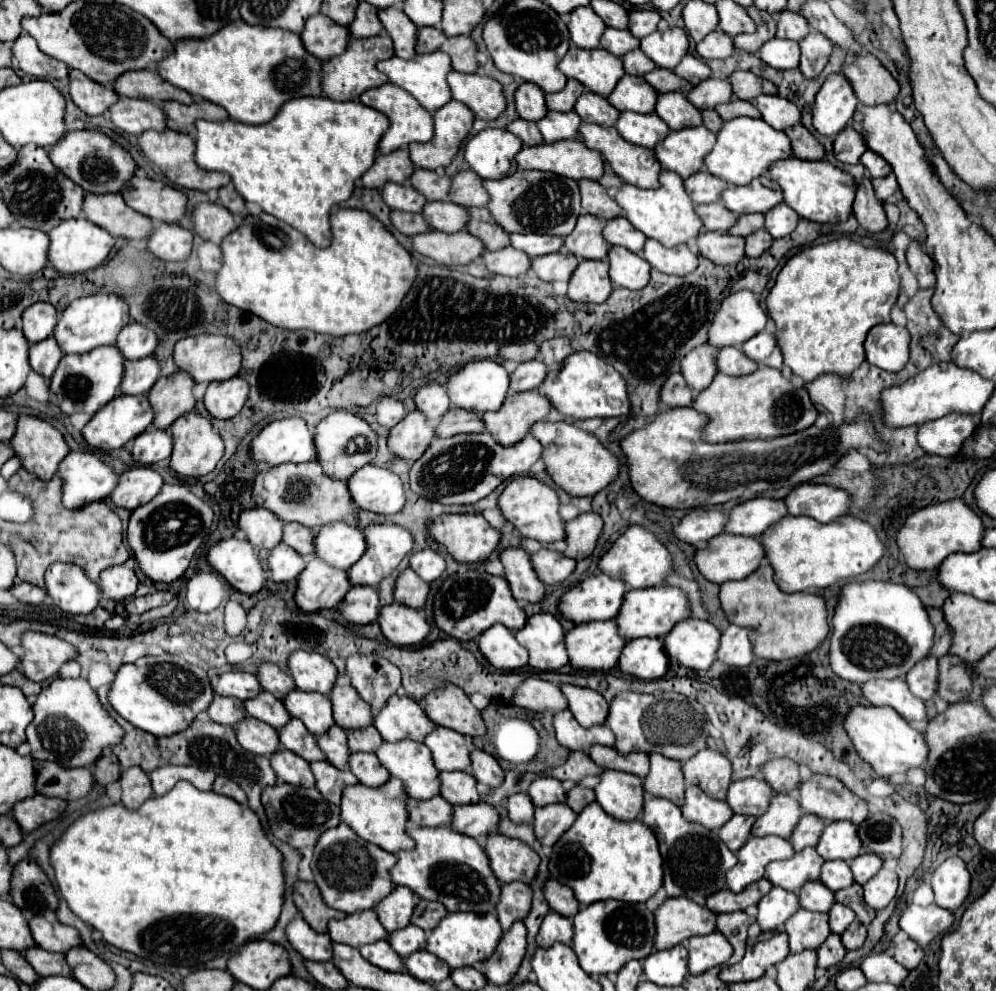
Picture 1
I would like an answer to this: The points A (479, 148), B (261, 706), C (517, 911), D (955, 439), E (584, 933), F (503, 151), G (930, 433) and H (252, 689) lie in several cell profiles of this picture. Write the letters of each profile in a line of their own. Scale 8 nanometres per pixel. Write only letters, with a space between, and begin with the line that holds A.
A F
B
C
D G
E
H

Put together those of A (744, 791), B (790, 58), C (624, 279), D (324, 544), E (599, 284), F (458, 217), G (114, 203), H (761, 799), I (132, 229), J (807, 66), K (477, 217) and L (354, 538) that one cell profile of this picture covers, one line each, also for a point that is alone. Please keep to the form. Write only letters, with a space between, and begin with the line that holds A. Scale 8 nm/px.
A H
B
C
D L
E
F
G I
J
K

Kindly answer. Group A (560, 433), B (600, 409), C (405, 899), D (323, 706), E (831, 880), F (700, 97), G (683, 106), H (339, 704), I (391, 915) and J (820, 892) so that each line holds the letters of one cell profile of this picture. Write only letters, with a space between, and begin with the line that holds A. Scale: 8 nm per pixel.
A
B
C I
D
E
F
G
H
J

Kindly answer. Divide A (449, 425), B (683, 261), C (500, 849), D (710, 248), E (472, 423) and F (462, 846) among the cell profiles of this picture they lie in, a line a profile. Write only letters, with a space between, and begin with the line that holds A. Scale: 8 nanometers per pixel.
A E
B
C
D
F

